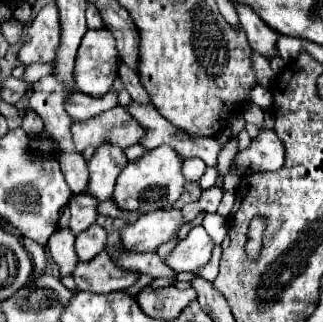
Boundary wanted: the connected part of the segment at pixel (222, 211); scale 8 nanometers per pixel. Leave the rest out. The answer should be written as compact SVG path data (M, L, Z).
M225 191L225 195L223 195L223 199L221 199L221 205L219 205L217 213L219 213L219 215L223 215L223 217L229 217L233 203L235 203L235 193Z

